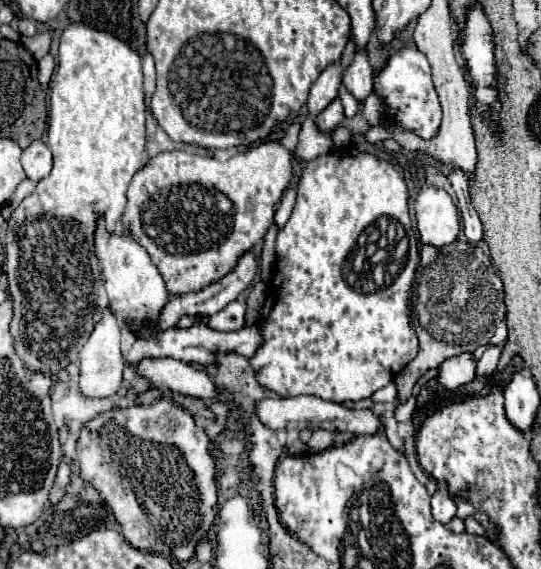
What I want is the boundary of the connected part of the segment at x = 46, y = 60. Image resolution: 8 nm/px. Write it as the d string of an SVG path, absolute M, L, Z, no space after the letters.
M48 52L44 58L40 58L40 60L38 60L38 68L40 68L38 80L40 80L42 88L48 88L48 82L50 82L52 70L54 70L54 58L52 58L52 54L50 54L50 52Z

